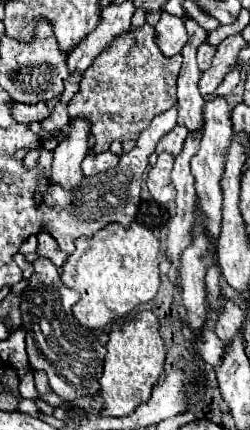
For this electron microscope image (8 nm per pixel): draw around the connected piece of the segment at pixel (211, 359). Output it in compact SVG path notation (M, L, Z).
M204 328L202 338L204 338L204 342L196 348L196 354L198 354L206 364L210 364L210 366L220 364L220 356L222 356L222 352L224 352L222 340L220 340L212 330L208 330L208 328Z

